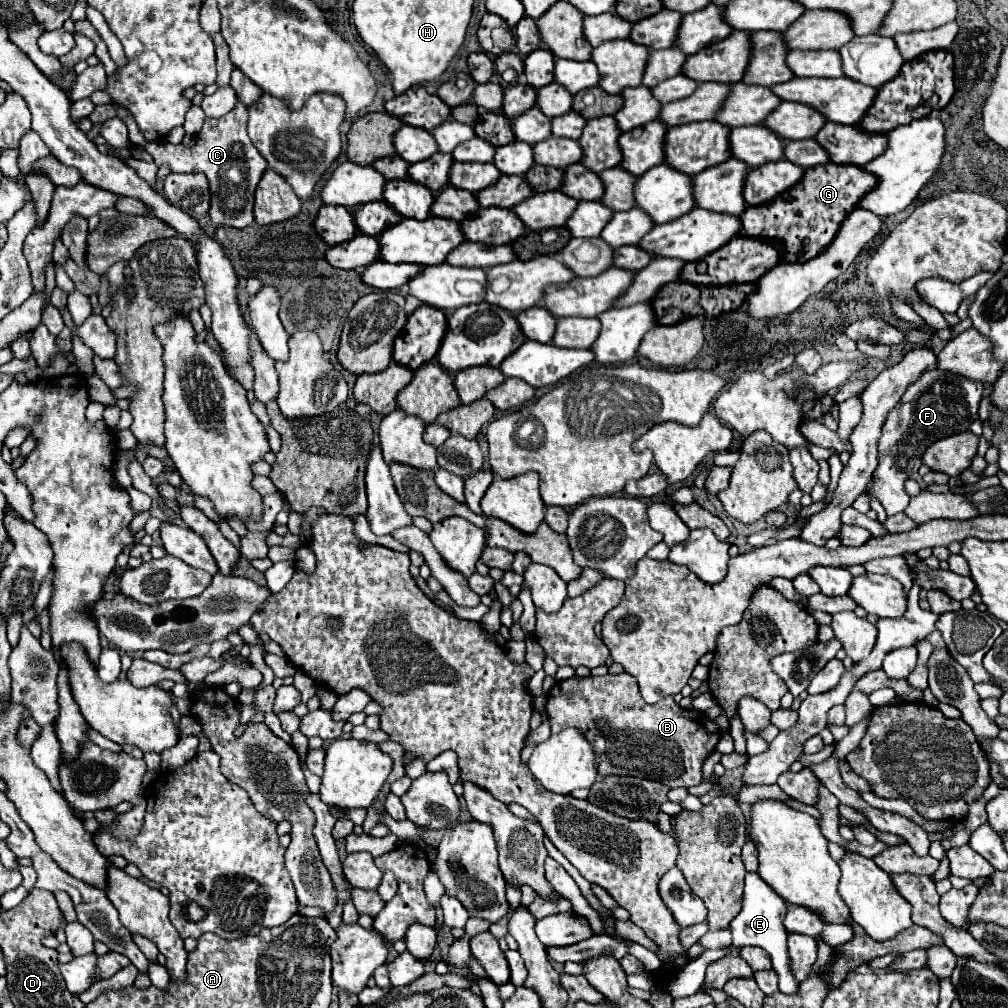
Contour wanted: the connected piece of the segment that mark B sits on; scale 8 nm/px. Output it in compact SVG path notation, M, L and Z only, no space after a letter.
M620 673L620 675L604 675L604 677L570 677L566 681L556 681L556 685L550 689L548 693L548 701L546 701L546 713L552 725L552 733L560 733L566 727L578 727L580 731L584 731L584 735L588 737L588 741L594 747L596 753L596 765L598 765L598 775L606 777L606 775L632 775L632 777L642 777L642 779L652 779L658 783L664 783L666 787L692 787L698 785L702 781L702 765L706 761L706 757L716 749L716 743L720 741L720 731L716 731L716 723L704 713L704 711L696 711L696 709L682 709L680 705L676 705L676 701L672 697L664 697L654 705L644 703L644 699L638 693L638 683L632 675L628 673Z

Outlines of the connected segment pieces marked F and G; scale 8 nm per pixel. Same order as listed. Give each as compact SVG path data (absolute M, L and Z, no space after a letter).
M932 369L908 387L900 403L888 413L880 437L880 463L874 471L872 495L882 503L888 517L902 513L910 501L904 491L904 481L922 465L922 453L936 439L968 431L968 425L978 419L978 403L984 385L968 377Z
M824 163L804 171L804 179L760 207L746 207L740 215L740 235L758 239L780 239L784 243L784 263L804 263L822 253L834 239L844 217L856 209L856 203L876 187L876 177L856 165Z

